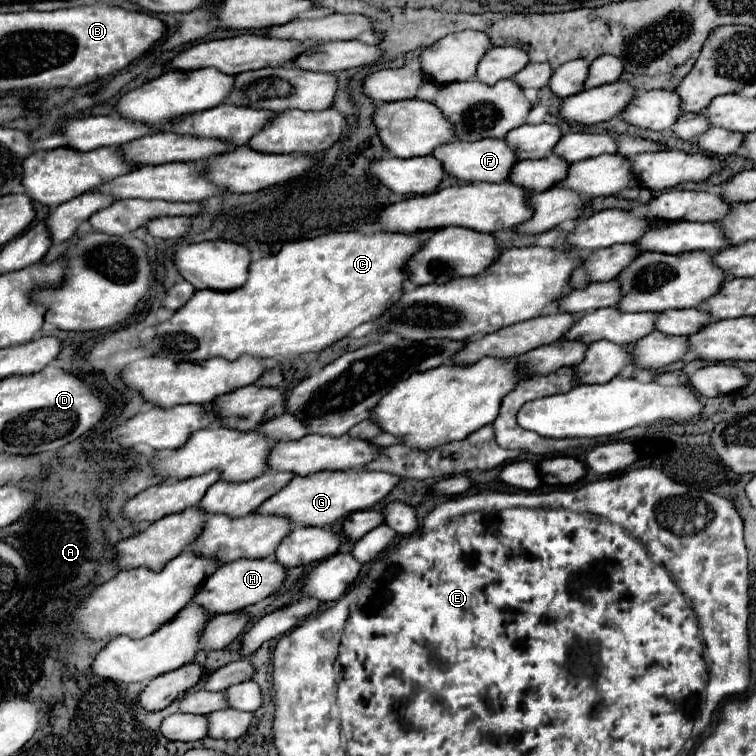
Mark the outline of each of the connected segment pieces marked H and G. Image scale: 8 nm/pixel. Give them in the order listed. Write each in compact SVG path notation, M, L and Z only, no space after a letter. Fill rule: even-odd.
M268 556L268 558L242 558L242 560L234 560L230 564L222 564L202 584L202 588L194 596L194 602L204 606L206 610L210 610L214 614L236 612L236 610L252 606L252 604L268 598L270 594L274 594L284 584L286 572L288 570L284 570L282 564L278 564L278 560L272 560L272 556Z
M322 470L310 476L296 476L286 488L282 488L278 494L268 498L258 512L260 514L278 514L290 518L294 524L304 526L332 526L334 522L350 516L358 510L368 510L376 506L380 500L390 494L398 482L400 476L390 476L386 472L366 472L366 470Z

